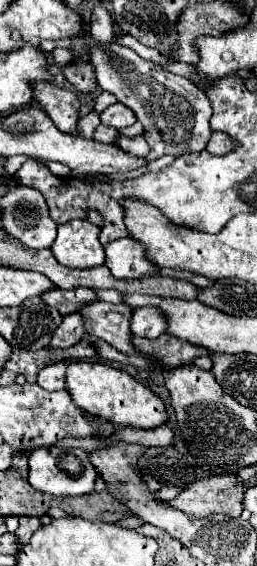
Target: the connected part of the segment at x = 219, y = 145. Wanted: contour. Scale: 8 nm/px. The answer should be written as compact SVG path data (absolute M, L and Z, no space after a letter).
M213 131L210 141L208 141L208 151L214 155L226 155L228 151L232 151L236 147L236 141L223 132Z

